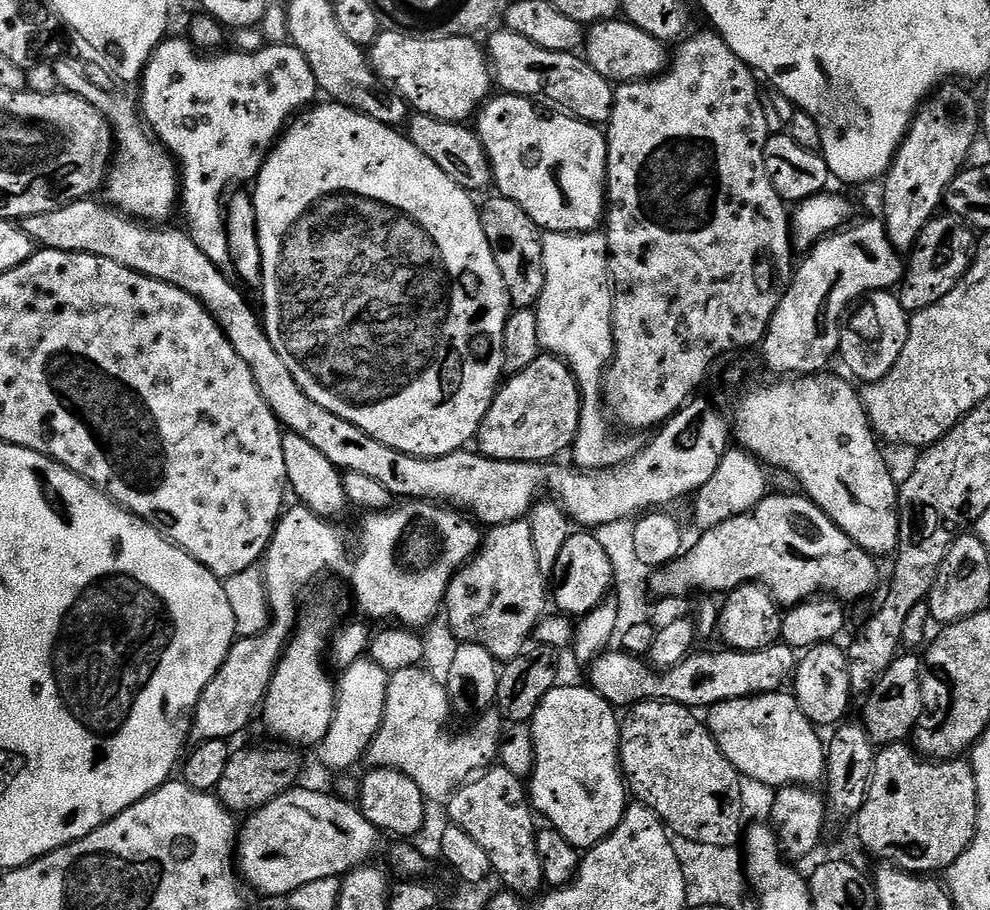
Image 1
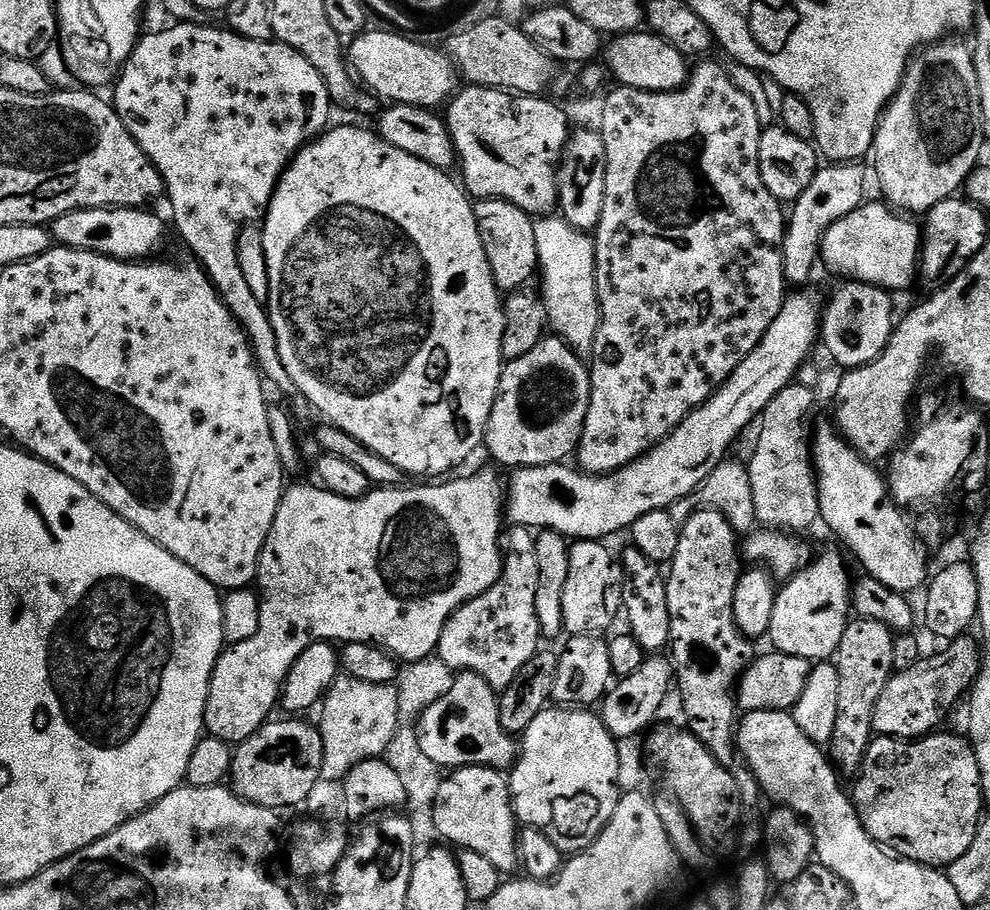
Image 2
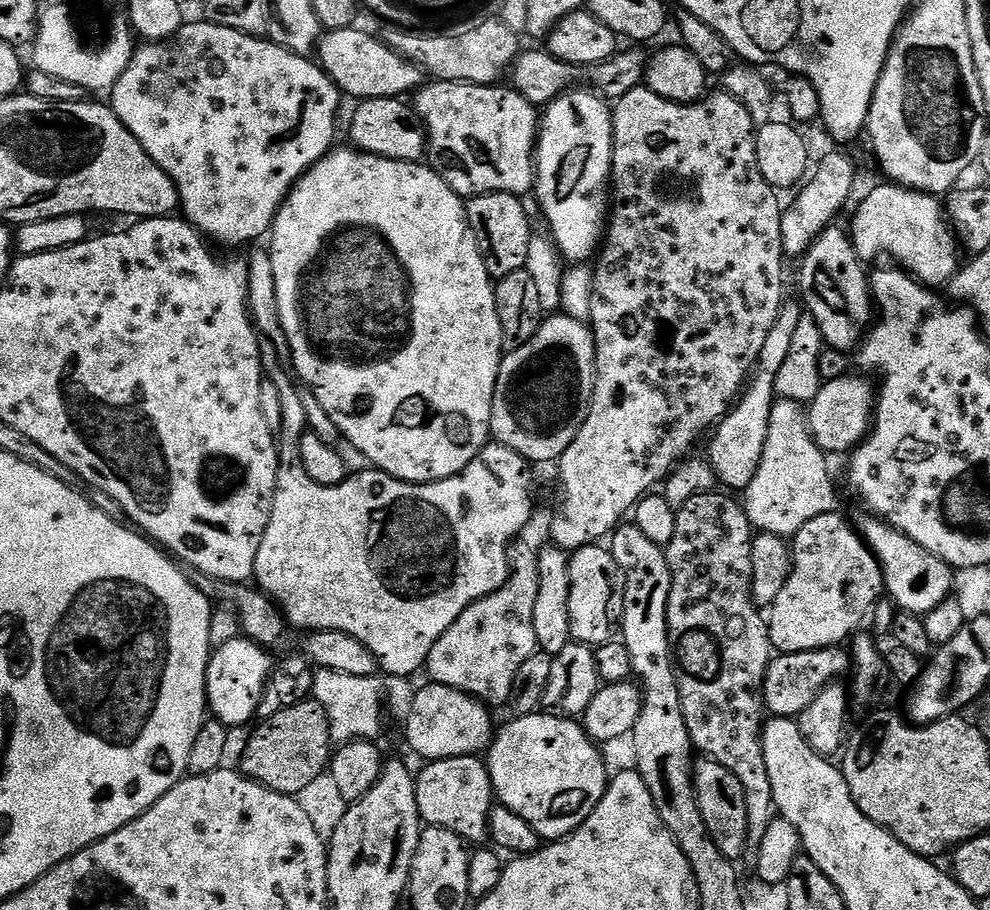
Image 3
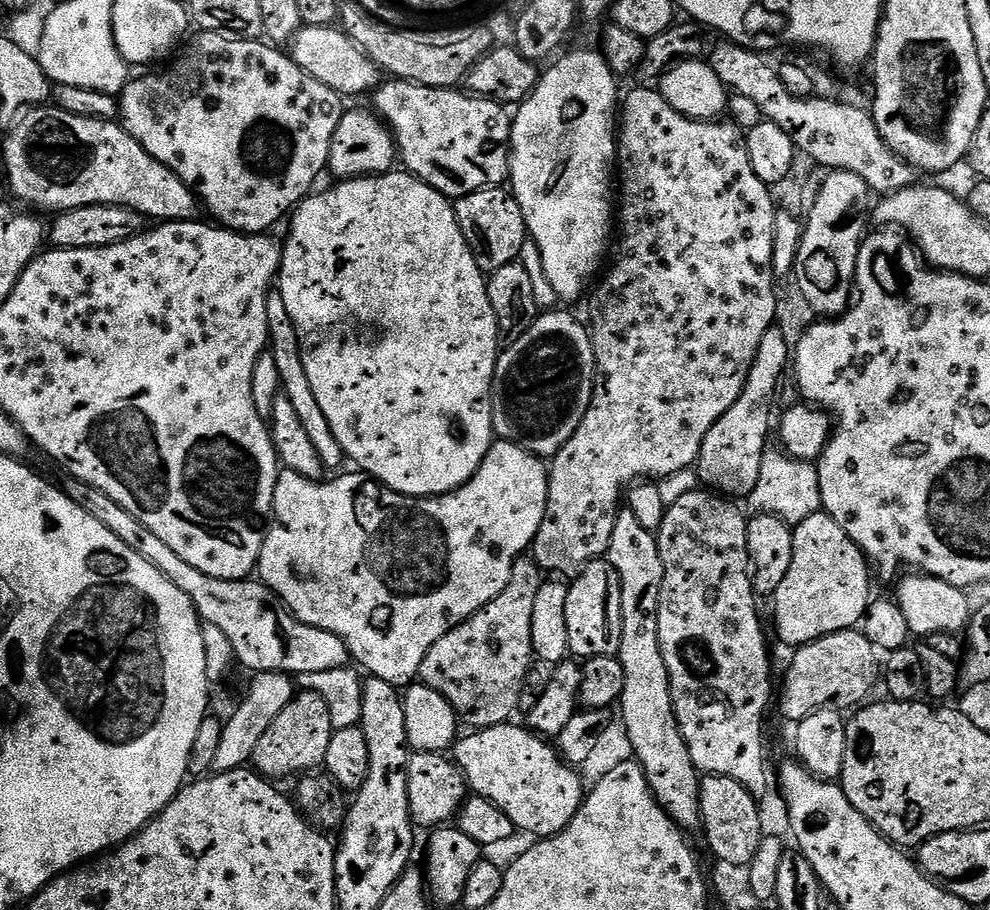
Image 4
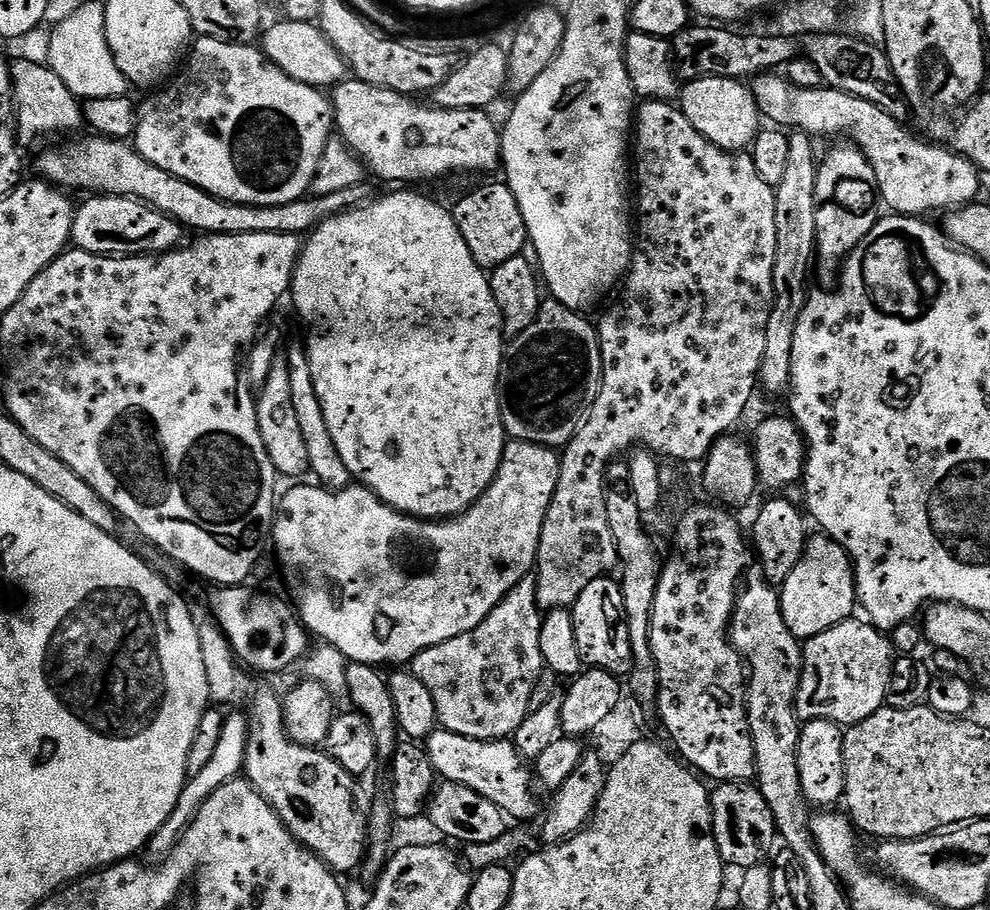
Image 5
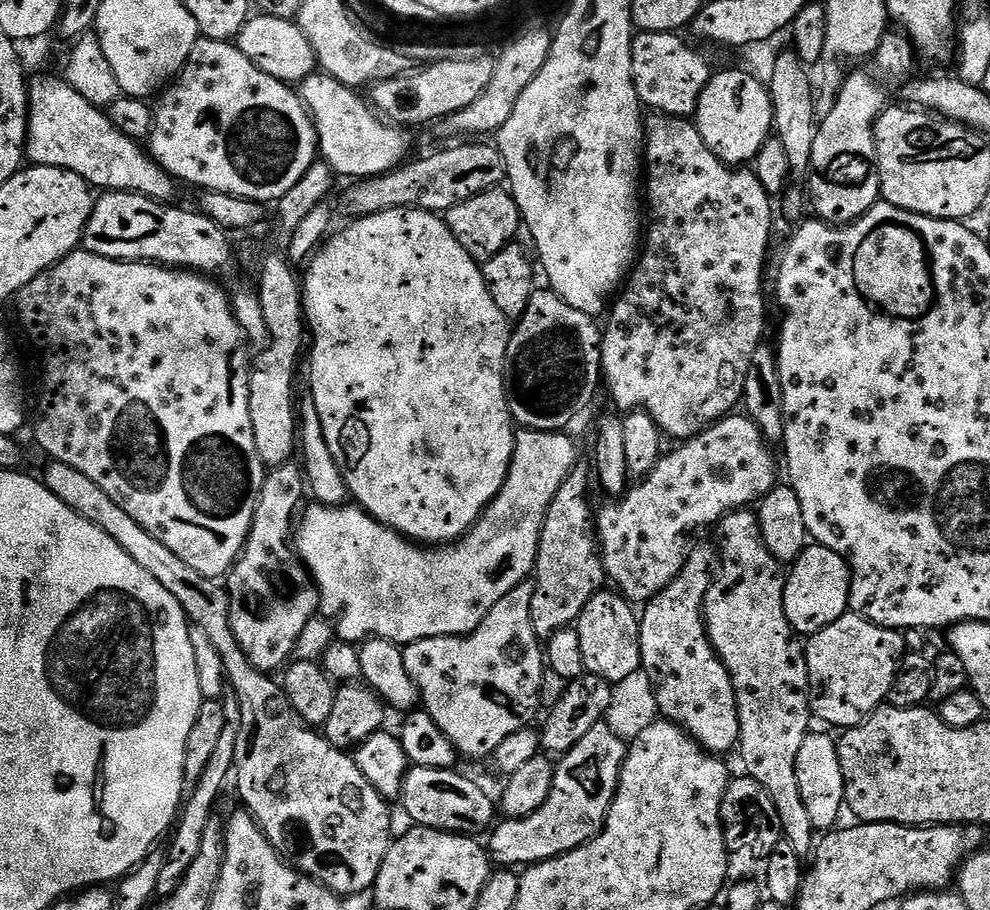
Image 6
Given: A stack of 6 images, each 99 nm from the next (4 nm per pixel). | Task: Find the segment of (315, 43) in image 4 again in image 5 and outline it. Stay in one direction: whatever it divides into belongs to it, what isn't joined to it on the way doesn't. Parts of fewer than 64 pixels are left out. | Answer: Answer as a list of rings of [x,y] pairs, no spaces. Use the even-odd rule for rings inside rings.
[[[281,19],[279,23],[273,28],[265,27],[262,32],[262,51],[270,62],[274,62],[274,66],[290,74],[290,78],[321,90],[331,89],[345,79],[344,59],[319,26],[315,23],[307,24],[285,19]]]

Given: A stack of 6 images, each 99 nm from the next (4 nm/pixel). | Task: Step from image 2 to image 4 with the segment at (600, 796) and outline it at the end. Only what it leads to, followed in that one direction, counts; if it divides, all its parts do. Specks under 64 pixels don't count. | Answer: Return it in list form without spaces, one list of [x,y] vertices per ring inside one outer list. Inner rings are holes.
[[[516,722],[499,724],[493,728],[481,728],[461,735],[454,745],[456,765],[464,772],[469,789],[475,795],[488,800],[498,810],[502,810],[516,824],[521,833],[529,832],[532,838],[556,836],[574,818],[580,803],[586,795],[586,787],[580,781],[575,767],[569,764],[555,747],[552,748],[545,737],[535,733],[527,726],[519,728]]]

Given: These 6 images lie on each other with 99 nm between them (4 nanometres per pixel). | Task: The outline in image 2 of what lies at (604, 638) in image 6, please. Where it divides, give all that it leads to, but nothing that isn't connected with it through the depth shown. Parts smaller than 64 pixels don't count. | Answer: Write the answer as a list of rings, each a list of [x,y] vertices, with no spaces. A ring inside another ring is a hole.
[[[576,540],[569,547],[570,572],[566,574],[566,590],[562,590],[562,618],[572,634],[600,634],[619,617],[624,603],[624,570],[620,561],[598,540]]]

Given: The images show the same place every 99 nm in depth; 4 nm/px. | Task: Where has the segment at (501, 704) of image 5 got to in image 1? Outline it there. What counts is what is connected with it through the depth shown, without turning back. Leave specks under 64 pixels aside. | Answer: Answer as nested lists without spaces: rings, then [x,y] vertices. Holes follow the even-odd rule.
[[[527,519],[515,520],[496,528],[488,528],[483,533],[480,549],[450,582],[446,597],[446,621],[460,642],[482,646],[493,660],[507,662],[525,650],[528,639],[533,639],[536,625],[546,612],[544,603],[547,605],[549,600],[550,588],[545,573],[538,566],[538,557],[534,555],[530,526]]]

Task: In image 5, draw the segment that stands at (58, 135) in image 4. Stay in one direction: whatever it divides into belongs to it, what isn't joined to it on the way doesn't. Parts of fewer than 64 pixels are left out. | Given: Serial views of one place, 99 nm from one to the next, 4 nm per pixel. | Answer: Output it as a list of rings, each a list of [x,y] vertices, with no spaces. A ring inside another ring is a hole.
[[[87,134],[81,140],[68,138],[65,144],[60,144],[57,148],[48,148],[40,156],[39,175],[47,180],[49,184],[55,184],[57,188],[73,190],[72,188],[92,188],[88,190],[99,190],[109,196],[132,196],[135,200],[144,200],[147,204],[157,208],[159,212],[164,212],[168,216],[173,216],[179,220],[185,229],[193,228],[193,233],[207,234],[294,234],[300,236],[312,230],[323,220],[328,220],[331,216],[337,216],[339,212],[347,212],[349,208],[357,208],[369,199],[369,185],[367,183],[346,186],[346,190],[334,190],[334,194],[325,196],[312,196],[311,198],[301,198],[294,202],[286,202],[278,206],[254,206],[253,204],[235,204],[229,200],[218,198],[182,178],[170,175],[166,170],[146,162],[131,143],[122,140],[111,140],[109,136],[99,134]]]

